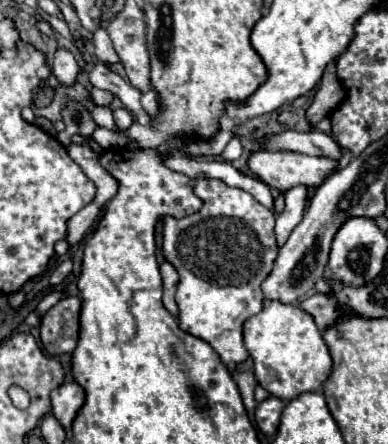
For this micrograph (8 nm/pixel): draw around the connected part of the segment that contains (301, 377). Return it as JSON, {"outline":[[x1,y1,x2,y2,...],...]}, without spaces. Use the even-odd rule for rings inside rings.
{"outline":[[270,301,258,315,244,323,244,345,254,361,254,375,258,383,274,397,292,401,308,391,322,391,330,377,332,357,328,347,308,313,296,305]]}

